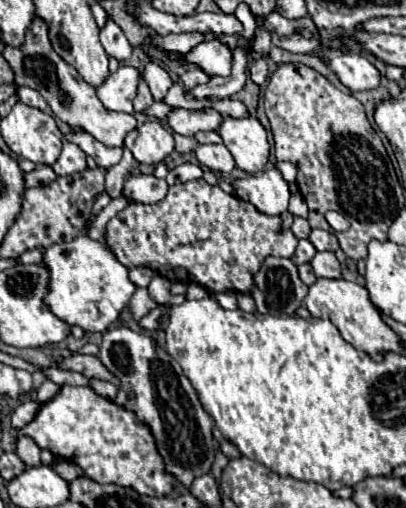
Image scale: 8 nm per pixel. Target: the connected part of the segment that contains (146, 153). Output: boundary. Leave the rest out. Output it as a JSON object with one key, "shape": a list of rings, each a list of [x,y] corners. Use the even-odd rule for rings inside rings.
{"shape":[[[149,120],[127,134],[125,146],[139,164],[157,164],[173,152],[173,134],[157,120]]]}

